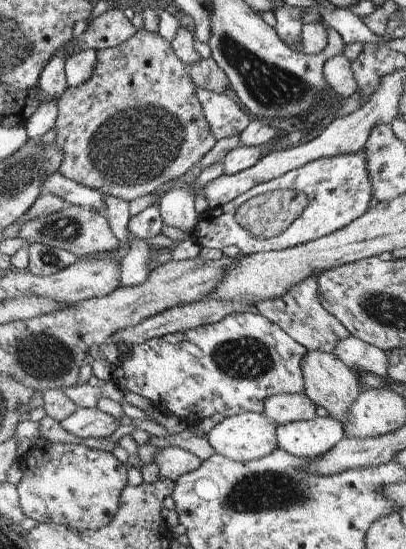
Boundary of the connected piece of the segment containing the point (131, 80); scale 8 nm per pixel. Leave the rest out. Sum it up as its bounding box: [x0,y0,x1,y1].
[55,28,217,202]

